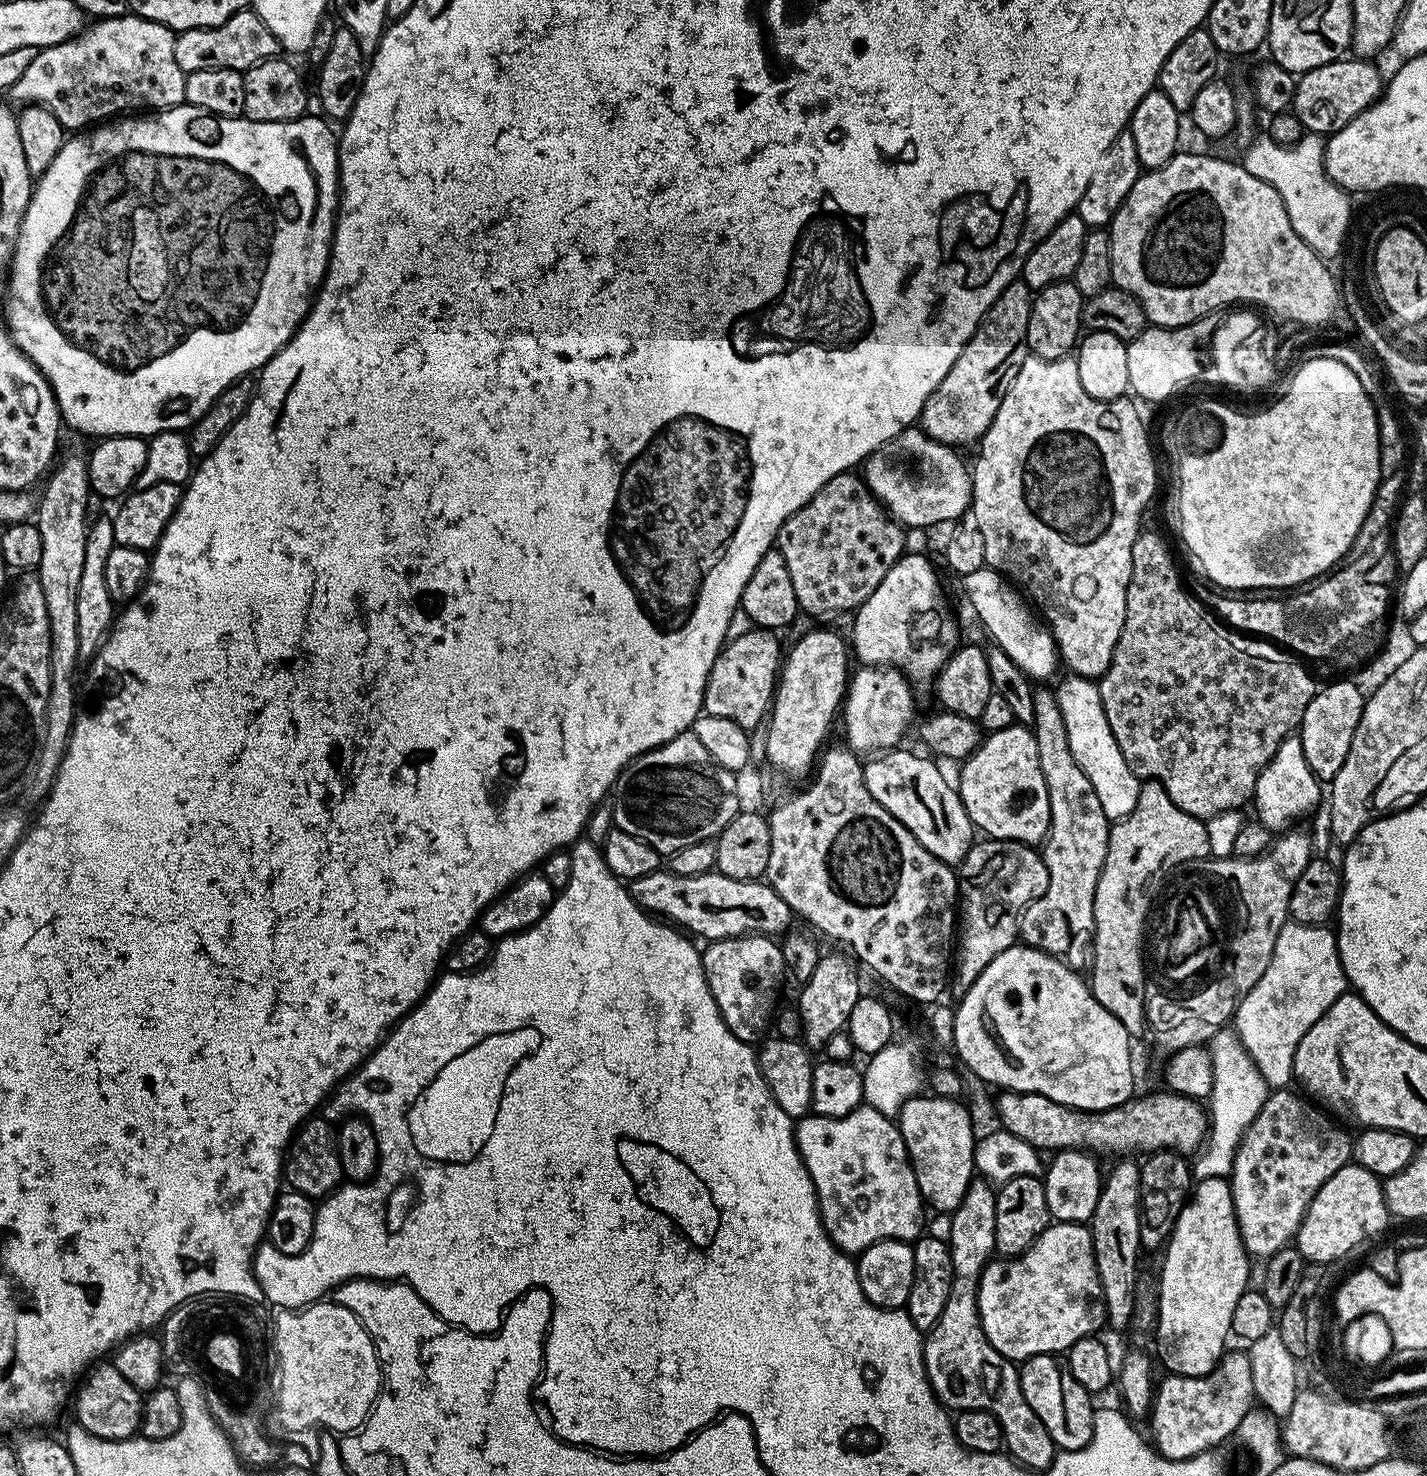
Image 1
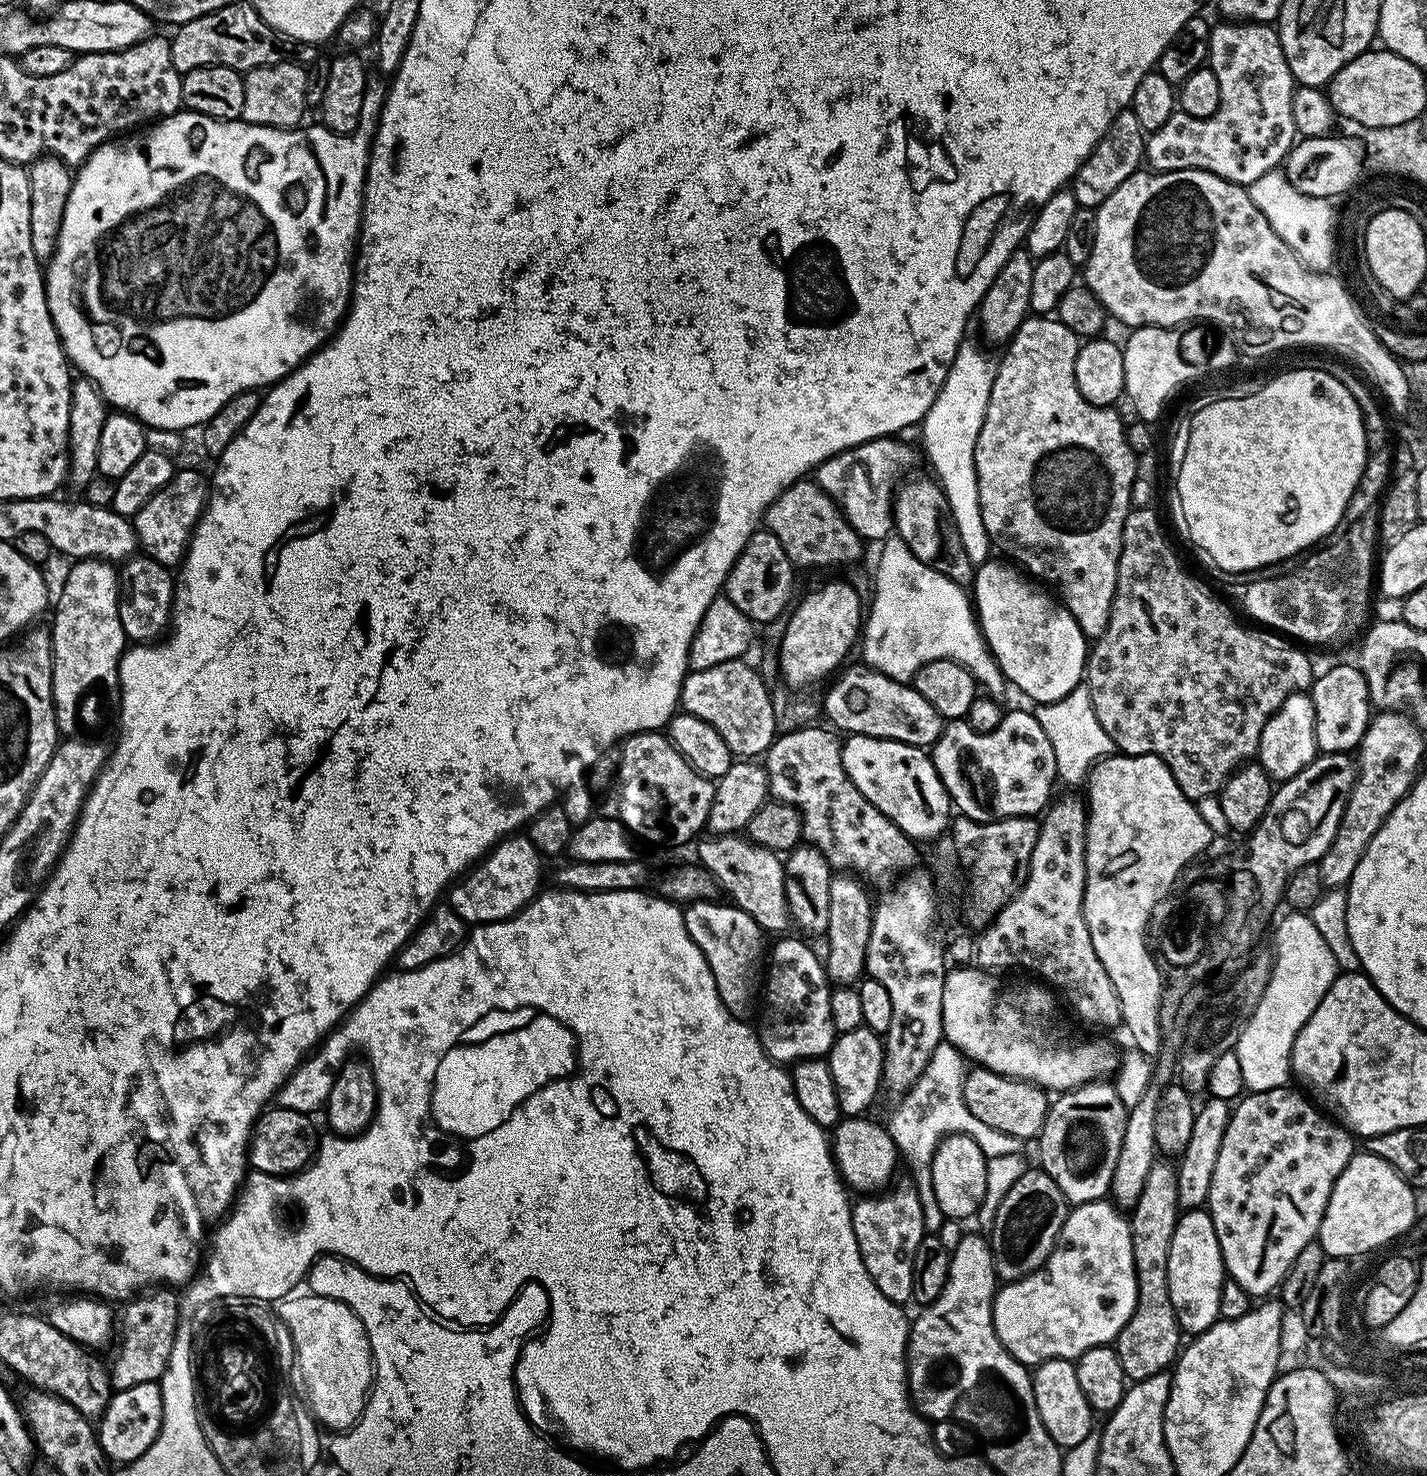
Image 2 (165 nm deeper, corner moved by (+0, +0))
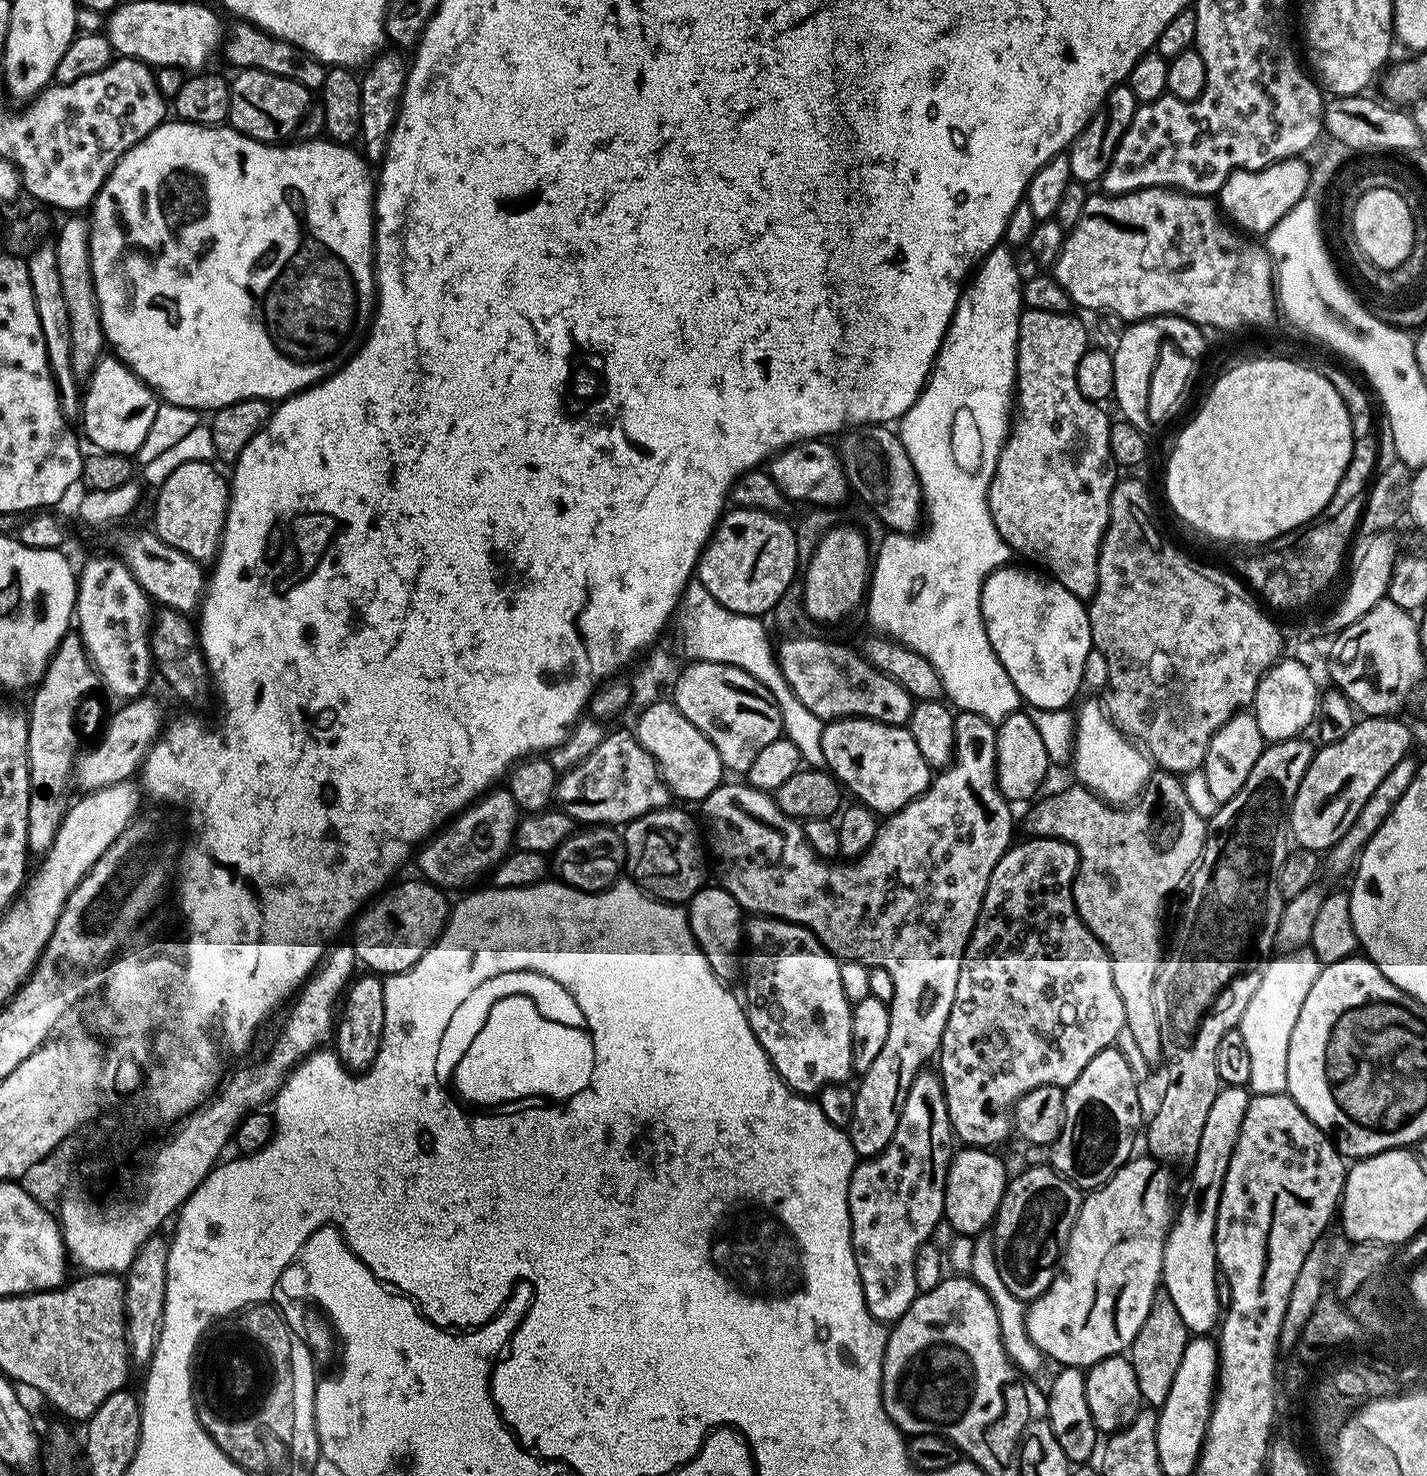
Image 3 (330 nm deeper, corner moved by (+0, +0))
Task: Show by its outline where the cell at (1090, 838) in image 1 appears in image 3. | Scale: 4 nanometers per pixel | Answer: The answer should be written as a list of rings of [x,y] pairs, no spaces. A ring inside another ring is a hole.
[[[1028,838],[1025,841],[1025,844],[1015,845],[1016,852],[1015,848],[1004,852],[998,866],[994,866],[990,874],[984,901],[968,939],[962,966],[958,970],[958,990],[954,990],[954,1006],[950,1006],[950,1018],[946,1018],[946,1030],[940,1039],[938,1075],[941,1084],[944,1085],[944,1097],[952,1131],[961,1145],[974,1148],[992,1150],[997,1147],[995,1144],[1002,1143],[1008,1135],[1011,1137],[1014,1132],[1012,1109],[1026,1093],[1038,1086],[1058,1086],[1067,1089],[1068,1085],[1074,1082],[1074,1078],[1082,1074],[1086,1062],[1090,1062],[1090,1058],[1094,1058],[1094,1054],[1098,1054],[1104,1048],[1113,1047],[1116,1035],[1124,1029],[1122,998],[1118,998],[1118,990],[1114,990],[1112,960],[1108,951],[1084,924],[1078,903],[1076,904],[1076,896],[1072,893],[1072,883],[1076,880],[1076,860],[1078,861],[1075,846],[1059,838]]]

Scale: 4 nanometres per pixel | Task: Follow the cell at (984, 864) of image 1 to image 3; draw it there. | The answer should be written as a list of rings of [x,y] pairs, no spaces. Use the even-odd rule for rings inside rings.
[[[1153,771],[1142,795],[1131,806],[1113,806],[1089,788],[1075,787],[1056,792],[1045,800],[1037,799],[1024,820],[1024,828],[1029,837],[1059,838],[1073,844],[1081,857],[1092,856],[1092,908],[1081,907],[1080,916],[1112,960],[1114,990],[1118,990],[1118,998],[1122,998],[1124,1027],[1130,1030],[1142,1058],[1146,1058],[1149,1066],[1156,1066],[1162,1060],[1162,1034],[1158,1030],[1158,1010],[1154,1010],[1153,1003],[1155,974],[1162,963],[1162,950],[1156,945],[1162,937],[1160,907],[1183,882],[1184,875],[1186,880],[1199,865],[1208,838],[1208,826],[1205,817],[1194,810],[1184,789],[1184,780],[1171,772]]]

